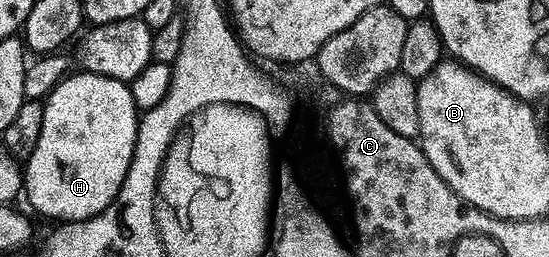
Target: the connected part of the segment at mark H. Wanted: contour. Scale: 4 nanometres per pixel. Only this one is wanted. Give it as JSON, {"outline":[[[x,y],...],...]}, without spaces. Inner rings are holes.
{"outline":[[[77,71],[69,77],[63,76],[45,94],[44,104],[42,106],[42,122],[40,123],[40,131],[36,139],[36,147],[30,152],[29,157],[24,161],[24,197],[30,200],[30,205],[38,213],[43,213],[46,217],[55,217],[55,222],[65,223],[68,221],[87,221],[90,217],[94,217],[97,213],[102,213],[118,196],[120,187],[126,178],[126,172],[130,166],[130,160],[134,154],[134,140],[138,134],[138,122],[140,120],[139,110],[134,107],[134,100],[130,95],[129,84],[125,81],[117,81],[111,77],[104,75],[96,75],[85,71]]]}

